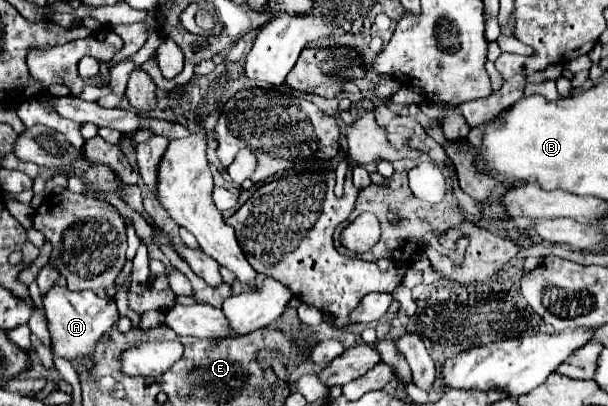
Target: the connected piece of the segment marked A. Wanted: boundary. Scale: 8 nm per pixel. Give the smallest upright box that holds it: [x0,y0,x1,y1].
[43,286,119,372]

